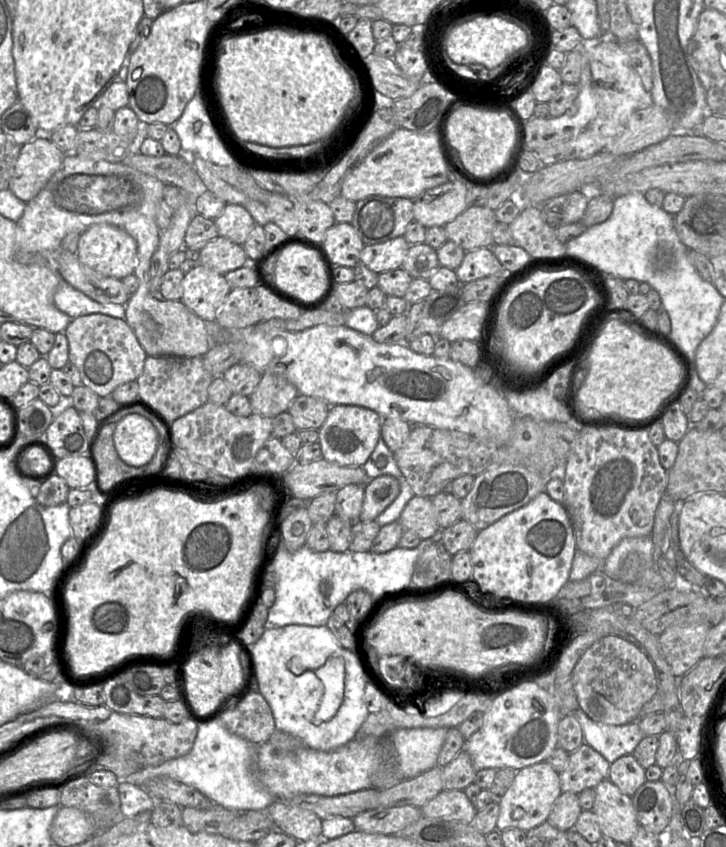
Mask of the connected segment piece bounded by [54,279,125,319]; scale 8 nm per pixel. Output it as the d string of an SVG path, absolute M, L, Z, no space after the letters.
M62 279L54 294L54 305L71 319L88 314L125 318L125 305L98 303Z

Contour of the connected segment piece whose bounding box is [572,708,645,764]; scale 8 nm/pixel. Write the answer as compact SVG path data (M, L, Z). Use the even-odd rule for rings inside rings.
M581 709L572 712L583 731L584 742L599 752L610 764L625 755L631 755L640 741L645 737L638 721L625 725L605 725L592 721Z

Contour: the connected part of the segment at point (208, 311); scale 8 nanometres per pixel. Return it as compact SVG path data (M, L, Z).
M199 264L183 277L181 301L206 323L215 324L230 290L224 275Z

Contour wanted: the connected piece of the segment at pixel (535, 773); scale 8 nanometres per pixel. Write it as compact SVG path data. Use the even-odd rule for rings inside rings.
M542 761L516 772L515 779L500 801L496 830L508 828L529 831L547 821L554 803L561 795L559 774L549 763Z

